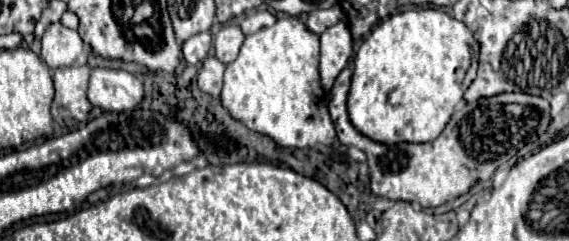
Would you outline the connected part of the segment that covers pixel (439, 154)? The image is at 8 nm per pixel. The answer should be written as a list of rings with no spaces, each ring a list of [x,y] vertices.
[[[345,68],[339,74],[339,78],[335,80],[333,88],[331,88],[329,112],[331,112],[333,124],[337,126],[337,134],[339,134],[341,142],[343,144],[353,144],[367,154],[369,176],[371,176],[371,192],[375,196],[383,196],[383,198],[389,198],[389,200],[407,200],[407,202],[415,200],[423,208],[451,202],[457,196],[465,194],[477,180],[489,180],[499,164],[503,164],[503,162],[507,162],[509,158],[515,156],[515,150],[521,150],[527,142],[535,142],[547,130],[549,120],[551,120],[549,102],[545,98],[523,94],[523,92],[521,94],[497,94],[497,96],[491,96],[491,98],[479,98],[477,102],[465,102],[465,104],[457,106],[449,124],[445,126],[445,130],[433,142],[425,142],[425,144],[401,142],[401,144],[393,144],[393,152],[391,152],[391,146],[375,142],[367,136],[361,136],[355,130],[355,126],[351,124],[351,120],[347,118],[345,102],[347,102],[349,86],[351,86],[351,68]]]

